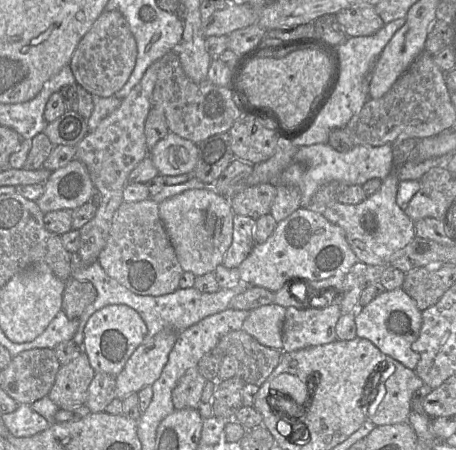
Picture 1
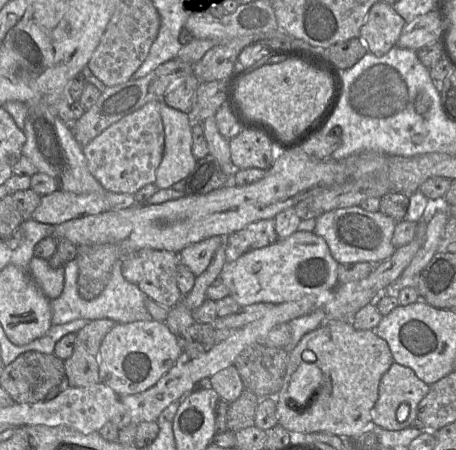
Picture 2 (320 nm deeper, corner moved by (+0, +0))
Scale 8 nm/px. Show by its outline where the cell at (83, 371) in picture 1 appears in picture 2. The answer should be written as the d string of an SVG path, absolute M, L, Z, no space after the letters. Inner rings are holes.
M107 318L91 320L77 332L73 354L64 360L70 387L85 387L100 381L99 349L105 335L116 324Z

